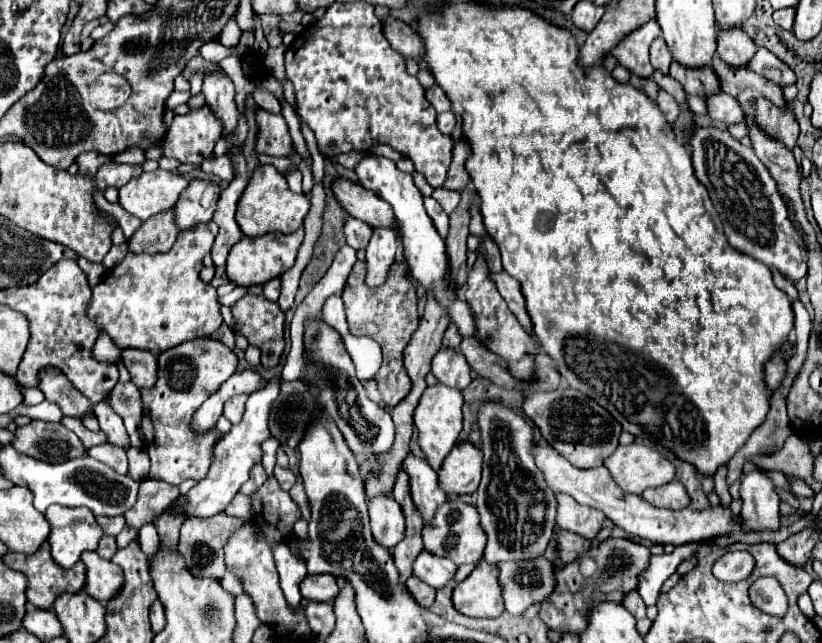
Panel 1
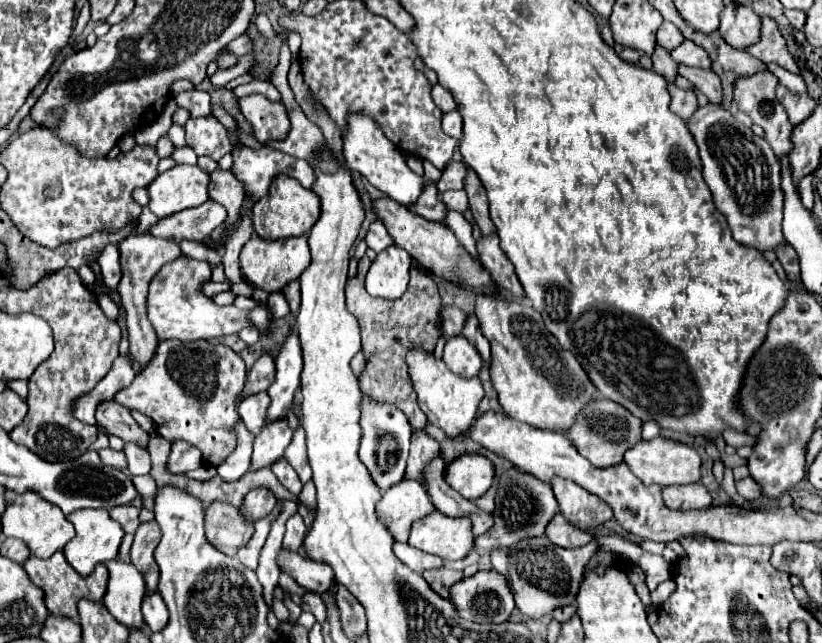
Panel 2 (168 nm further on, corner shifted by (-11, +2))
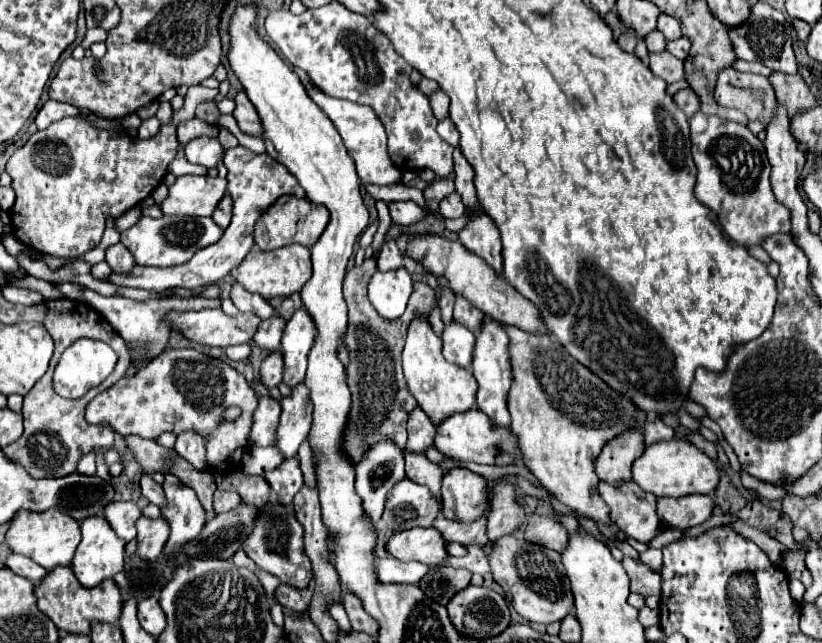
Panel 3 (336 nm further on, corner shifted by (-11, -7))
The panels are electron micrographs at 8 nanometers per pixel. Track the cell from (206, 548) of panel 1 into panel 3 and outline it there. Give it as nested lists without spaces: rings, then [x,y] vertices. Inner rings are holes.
[[[215,491],[215,497],[213,497],[213,509],[215,509],[215,513],[231,511],[239,503],[241,503],[239,493],[235,493],[235,491]]]

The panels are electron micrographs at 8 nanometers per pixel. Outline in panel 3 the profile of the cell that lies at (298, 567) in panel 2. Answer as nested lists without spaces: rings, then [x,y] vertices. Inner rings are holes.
[[[277,499],[267,501],[263,507],[259,507],[259,513],[253,523],[253,531],[243,543],[243,551],[249,559],[257,563],[259,569],[275,575],[279,581],[293,585],[293,587],[307,587],[313,579],[311,561],[303,551],[303,527],[297,521],[291,507],[281,505]]]

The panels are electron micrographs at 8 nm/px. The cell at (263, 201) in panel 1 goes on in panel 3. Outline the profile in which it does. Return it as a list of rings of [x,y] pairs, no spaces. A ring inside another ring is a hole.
[[[279,197],[279,201],[275,201],[271,209],[267,209],[267,213],[263,213],[263,217],[259,219],[259,225],[255,227],[255,243],[259,245],[261,251],[273,251],[291,243],[311,247],[321,237],[327,223],[329,211],[323,205],[315,205],[309,199],[299,197]]]

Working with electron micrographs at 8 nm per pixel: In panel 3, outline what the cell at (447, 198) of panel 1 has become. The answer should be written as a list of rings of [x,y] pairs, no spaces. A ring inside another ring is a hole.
[[[453,191],[451,195],[447,195],[441,205],[439,205],[439,213],[445,217],[445,219],[451,219],[451,217],[461,217],[463,213],[467,211],[467,207],[463,205],[461,197],[457,191]]]

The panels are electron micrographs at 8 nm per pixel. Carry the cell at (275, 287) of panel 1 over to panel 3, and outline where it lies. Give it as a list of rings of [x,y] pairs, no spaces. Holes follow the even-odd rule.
[[[271,317],[271,321],[261,321],[257,333],[253,335],[253,343],[263,351],[277,351],[281,349],[281,335],[283,335],[285,319]]]

